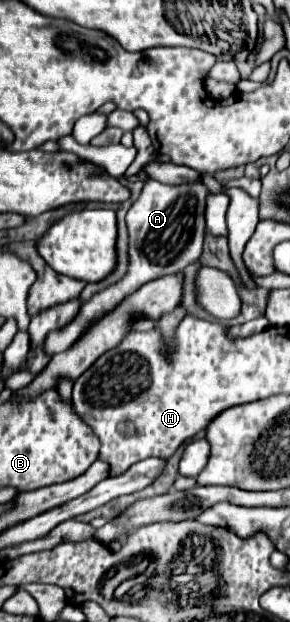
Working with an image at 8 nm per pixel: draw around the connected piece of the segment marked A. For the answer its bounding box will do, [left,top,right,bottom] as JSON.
[45,180,209,356]

